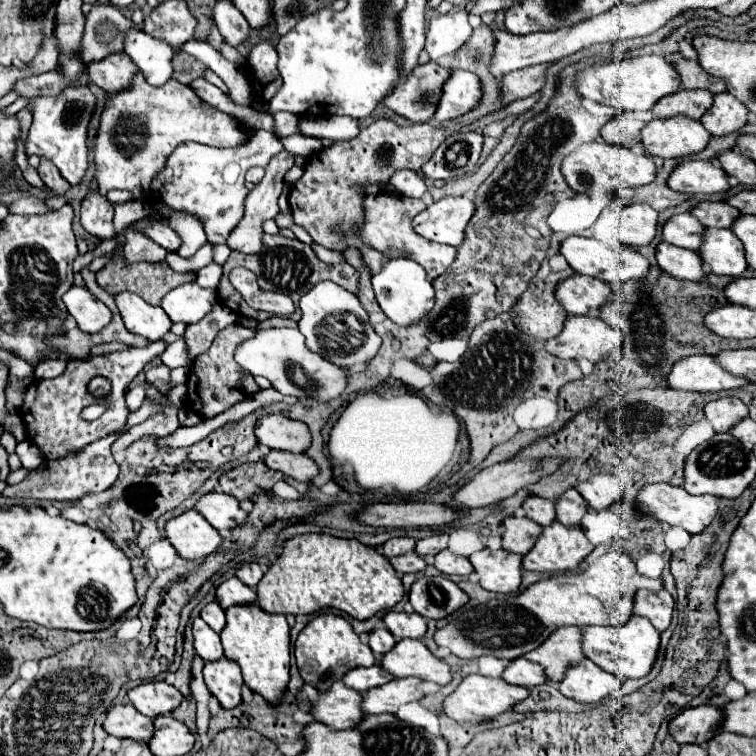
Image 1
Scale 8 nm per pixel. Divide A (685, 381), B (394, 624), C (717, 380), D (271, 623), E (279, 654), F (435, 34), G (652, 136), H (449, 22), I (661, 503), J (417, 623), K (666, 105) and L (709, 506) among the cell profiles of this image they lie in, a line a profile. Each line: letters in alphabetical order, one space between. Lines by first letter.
A C
B J
D E
F H
G
I L
K

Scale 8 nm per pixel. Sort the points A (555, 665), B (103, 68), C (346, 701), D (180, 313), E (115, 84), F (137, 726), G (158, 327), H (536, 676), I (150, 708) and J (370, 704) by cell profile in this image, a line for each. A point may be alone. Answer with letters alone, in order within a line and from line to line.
A
B E
C
D
F
G
H
I
J

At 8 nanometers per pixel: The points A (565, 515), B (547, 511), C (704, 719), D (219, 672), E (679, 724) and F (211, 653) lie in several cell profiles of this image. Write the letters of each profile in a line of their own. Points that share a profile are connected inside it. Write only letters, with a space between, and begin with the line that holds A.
A
B
C E
D
F

